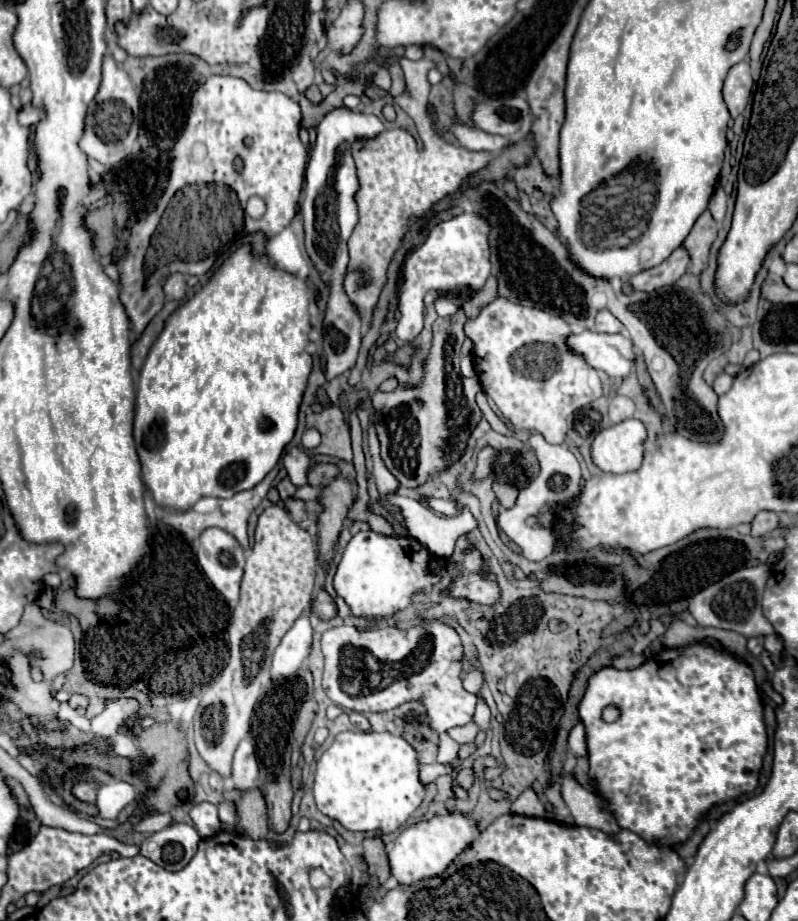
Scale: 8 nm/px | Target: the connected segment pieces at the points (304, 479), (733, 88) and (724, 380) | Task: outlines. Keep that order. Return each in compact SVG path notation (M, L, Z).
M290 448L284 456L284 468L288 470L290 482L300 488L308 484L308 472L310 472L310 456L300 448Z
M740 62L732 66L728 72L728 78L724 82L724 102L730 110L730 116L736 118L738 114L744 112L748 106L752 92L752 76L750 76L750 66L748 62Z
M716 374L714 382L712 382L712 390L716 394L724 394L730 388L730 384L732 384L732 376L728 376L728 374Z

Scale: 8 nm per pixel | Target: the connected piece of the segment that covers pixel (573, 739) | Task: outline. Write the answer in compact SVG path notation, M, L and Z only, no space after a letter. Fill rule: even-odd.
M580 722L570 730L568 744L570 744L570 750L574 756L586 756L586 732Z

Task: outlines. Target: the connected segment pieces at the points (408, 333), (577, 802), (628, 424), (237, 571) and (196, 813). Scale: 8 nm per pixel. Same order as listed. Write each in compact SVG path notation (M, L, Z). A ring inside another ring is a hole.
M460 214L448 222L442 222L434 226L428 232L428 238L422 246L418 246L404 262L404 282L400 286L400 312L402 318L398 320L396 336L404 342L412 342L424 328L424 318L422 318L422 306L424 306L424 296L430 290L436 290L440 296L458 292L460 296L470 296L472 292L478 292L484 288L486 278L490 276L490 244L488 244L488 220L484 220L478 214Z
M570 774L562 778L562 798L576 824L602 830L604 834L614 834L620 830L614 818L602 810L604 804L600 796L590 790L584 790Z
M624 420L596 434L592 442L592 462L602 472L626 474L642 464L646 428L640 420Z
M220 528L204 530L200 538L198 564L226 600L238 600L244 576L244 554L234 536Z
M202 802L198 806L194 806L190 810L190 816L196 824L196 830L198 834L206 840L206 838L212 838L214 834L220 832L220 820L218 820L218 810L214 804L210 802Z

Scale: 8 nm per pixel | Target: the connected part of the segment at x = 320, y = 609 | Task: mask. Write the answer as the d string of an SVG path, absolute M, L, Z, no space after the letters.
M322 590L322 592L318 594L318 598L316 598L316 602L312 604L312 612L314 612L318 618L322 618L322 620L330 620L330 618L336 616L336 604L334 604L334 600Z

